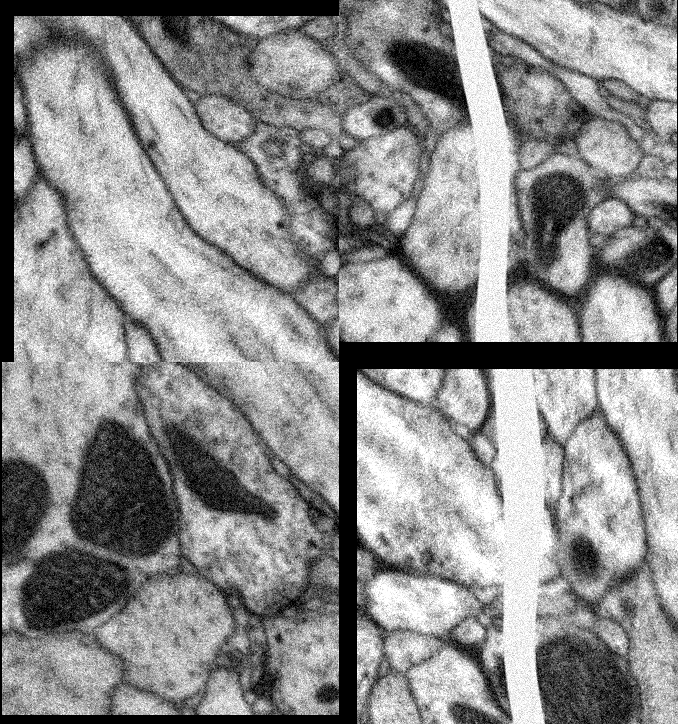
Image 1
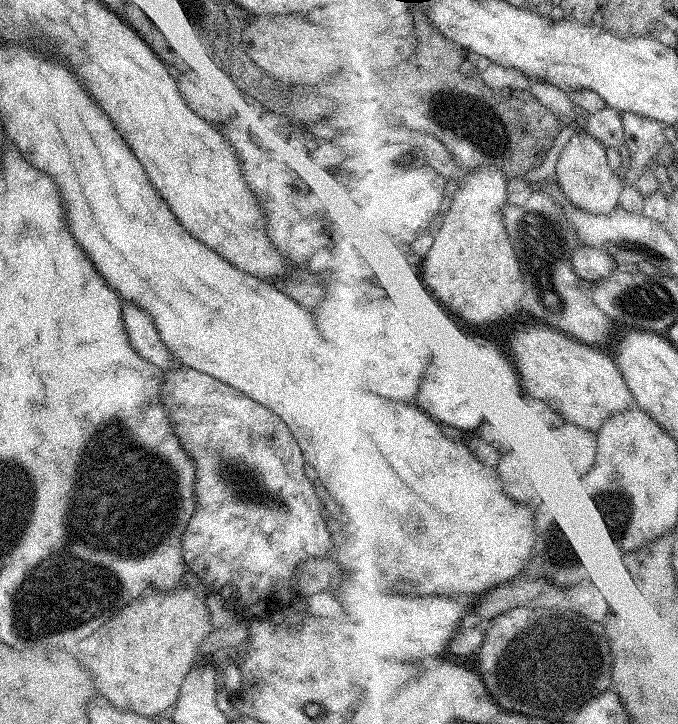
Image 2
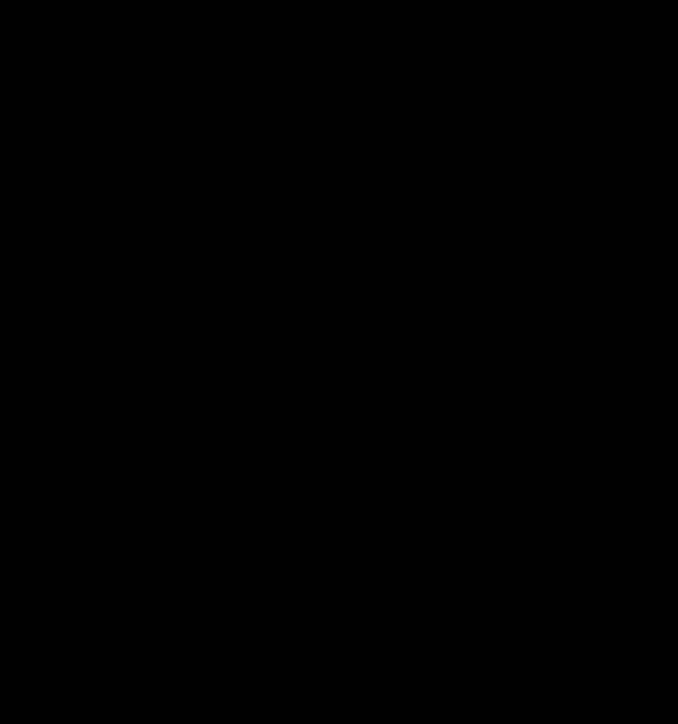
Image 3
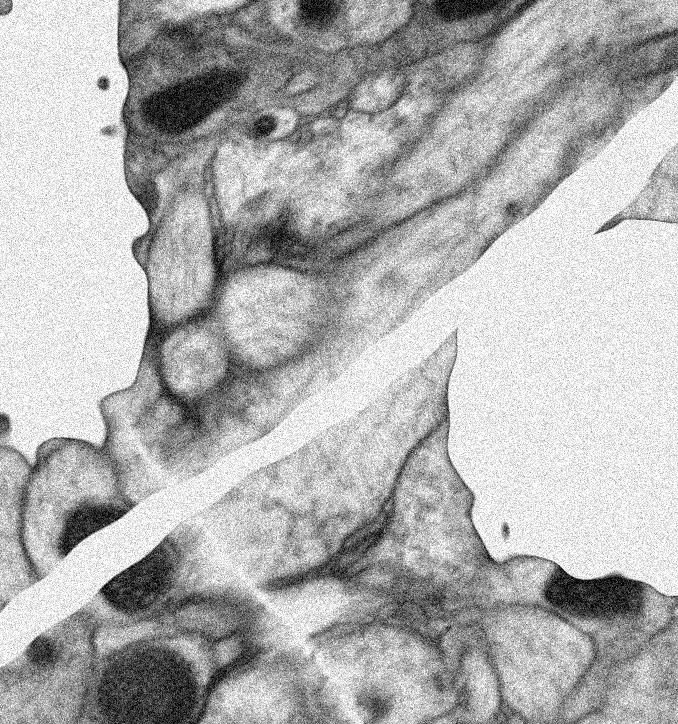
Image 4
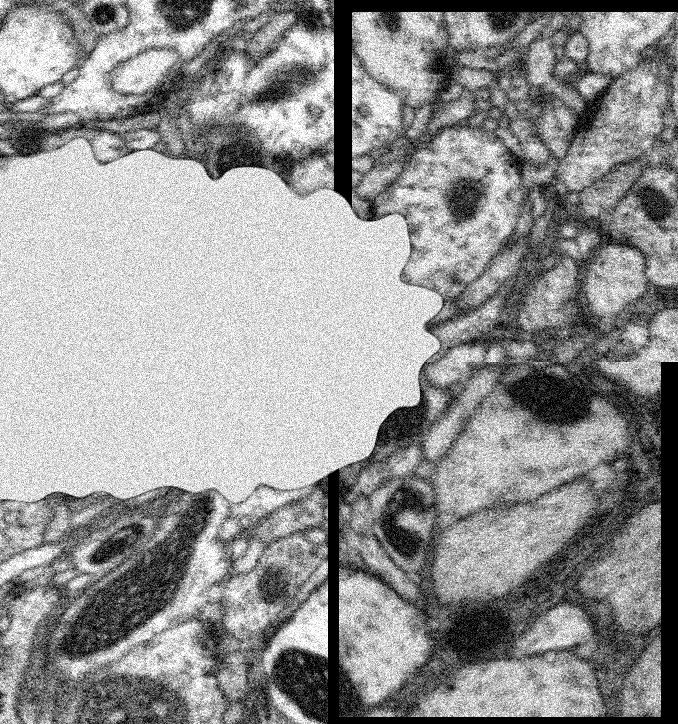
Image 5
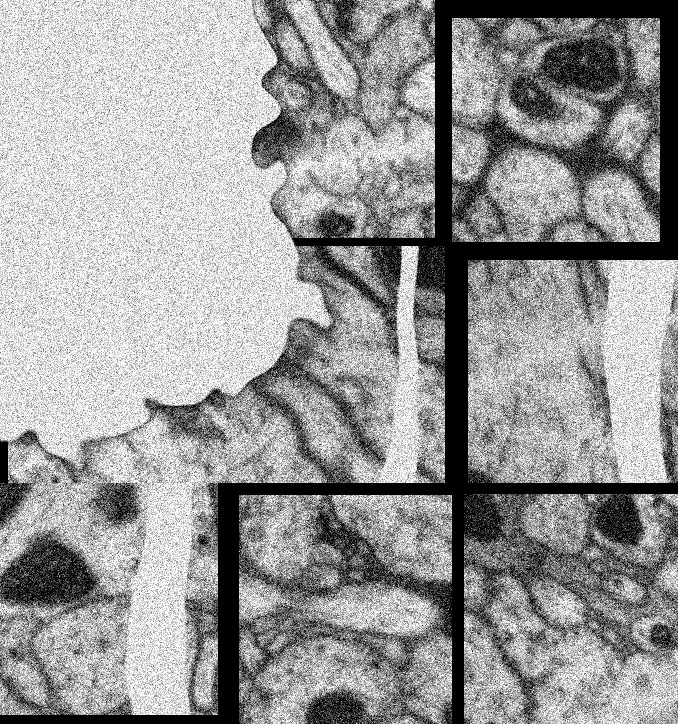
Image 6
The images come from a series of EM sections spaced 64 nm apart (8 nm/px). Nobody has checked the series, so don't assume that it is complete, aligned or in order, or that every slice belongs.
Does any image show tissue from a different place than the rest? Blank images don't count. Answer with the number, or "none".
5

